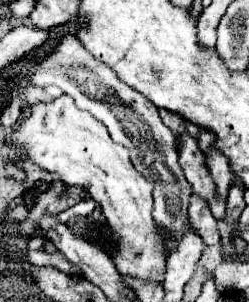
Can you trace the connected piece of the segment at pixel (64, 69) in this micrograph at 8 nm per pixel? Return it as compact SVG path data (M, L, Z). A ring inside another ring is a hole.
M63 35L55 51L49 57L41 59L37 65L33 65L33 75L29 75L25 83L33 87L61 87L63 93L69 95L79 109L89 111L95 119L105 123L111 139L129 149L131 163L153 185L153 219L173 241L179 241L187 227L185 215L193 191L177 161L175 135L159 119L157 107L139 91L133 91L129 85L119 83L113 69L97 63L97 59L93 59L93 55L89 55L85 47L81 47L75 35Z

